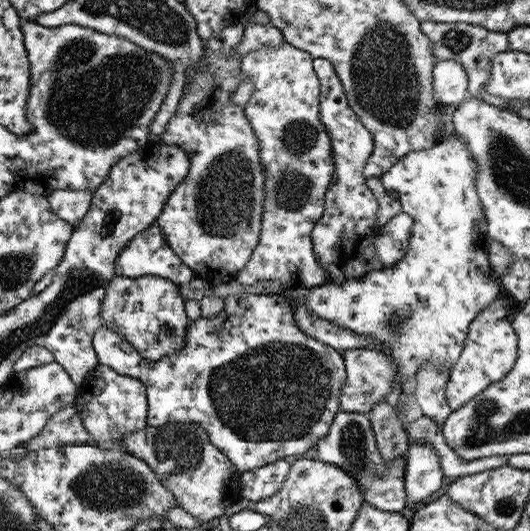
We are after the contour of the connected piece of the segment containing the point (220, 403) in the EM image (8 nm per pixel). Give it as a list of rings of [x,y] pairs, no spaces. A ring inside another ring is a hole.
[[[236,293],[223,298],[222,311],[207,321],[196,319],[185,328],[184,345],[174,353],[166,354],[158,361],[149,362],[145,360],[141,353],[133,348],[120,334],[101,326],[91,336],[91,343],[94,345],[96,359],[100,365],[111,367],[112,371],[119,372],[120,375],[132,376],[143,384],[147,393],[147,425],[150,427],[163,426],[169,423],[193,423],[204,428],[207,438],[215,444],[220,451],[234,464],[239,472],[256,470],[258,467],[276,462],[279,458],[290,457],[290,455],[300,455],[312,449],[314,445],[326,437],[330,429],[331,422],[335,414],[339,411],[340,390],[344,387],[344,366],[342,365],[341,353],[336,353],[333,347],[320,343],[319,340],[306,335],[299,327],[296,327],[292,319],[293,309],[287,299],[280,294],[247,294]]]

